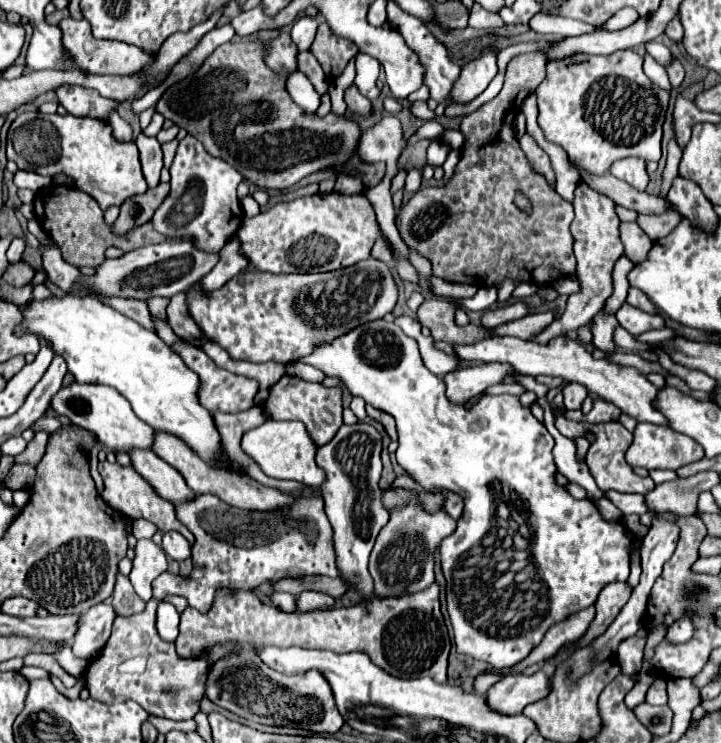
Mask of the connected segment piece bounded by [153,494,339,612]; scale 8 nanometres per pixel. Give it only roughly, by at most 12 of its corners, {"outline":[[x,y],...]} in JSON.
{"outline":[[211,494],[177,504],[193,572],[153,600],[211,608],[215,588],[339,576],[321,498],[277,512]]}

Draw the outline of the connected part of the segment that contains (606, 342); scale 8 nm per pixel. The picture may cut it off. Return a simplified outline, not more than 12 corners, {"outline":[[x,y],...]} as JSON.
{"outline":[[613,314],[593,318],[593,344],[613,354],[613,332],[619,324]]}

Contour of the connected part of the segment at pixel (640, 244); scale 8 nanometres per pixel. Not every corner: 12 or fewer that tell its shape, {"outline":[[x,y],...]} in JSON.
{"outline":[[621,222],[621,242],[633,264],[645,260],[651,238],[637,222]]}

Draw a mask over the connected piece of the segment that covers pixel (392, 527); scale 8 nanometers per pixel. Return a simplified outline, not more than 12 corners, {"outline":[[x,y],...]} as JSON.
{"outline":[[415,500],[393,510],[369,556],[379,598],[429,588],[455,530]]}

